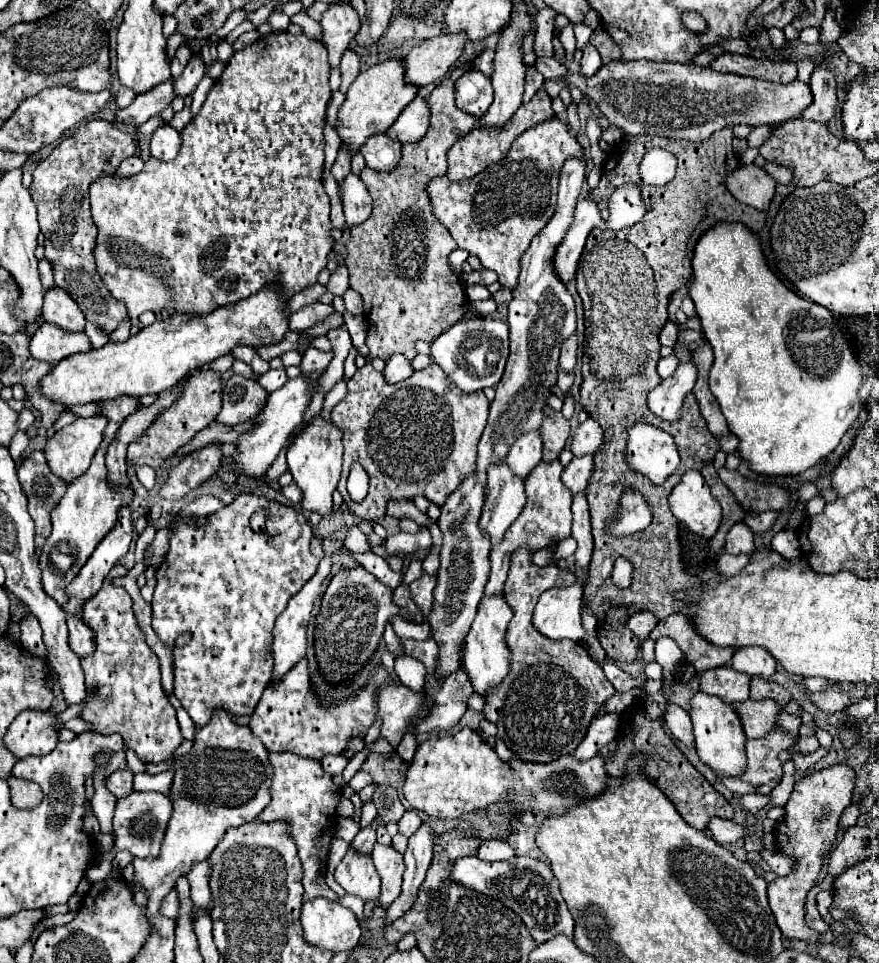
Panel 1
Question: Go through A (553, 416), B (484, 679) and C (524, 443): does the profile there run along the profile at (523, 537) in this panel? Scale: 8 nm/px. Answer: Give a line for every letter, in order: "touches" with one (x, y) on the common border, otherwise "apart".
A: touches (549, 462)
B: touches (493, 595)
C: touches (532, 469)

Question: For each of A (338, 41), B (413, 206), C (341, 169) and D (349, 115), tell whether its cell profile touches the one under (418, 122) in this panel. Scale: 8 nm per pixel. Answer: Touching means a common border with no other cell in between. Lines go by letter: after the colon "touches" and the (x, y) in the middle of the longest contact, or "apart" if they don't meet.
A: apart
B: touches (427, 128)
C: apart
D: touches (400, 112)

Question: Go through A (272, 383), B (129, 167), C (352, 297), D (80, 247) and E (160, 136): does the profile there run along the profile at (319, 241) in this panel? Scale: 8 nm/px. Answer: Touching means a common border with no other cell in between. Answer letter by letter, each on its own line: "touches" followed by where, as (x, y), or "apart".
A: apart
B: touches (129, 176)
C: apart
D: touches (95, 242)
E: touches (174, 157)

